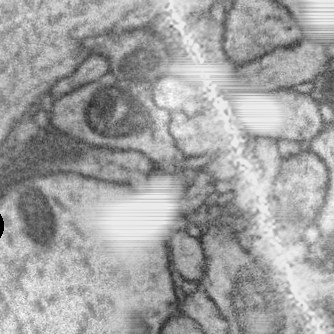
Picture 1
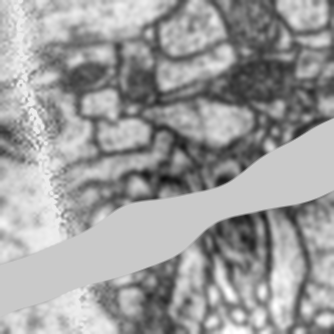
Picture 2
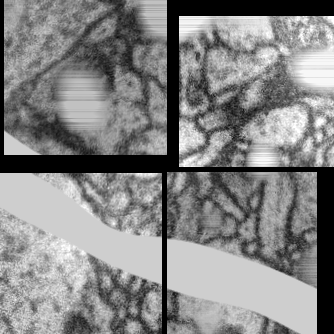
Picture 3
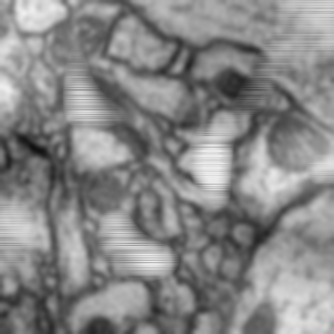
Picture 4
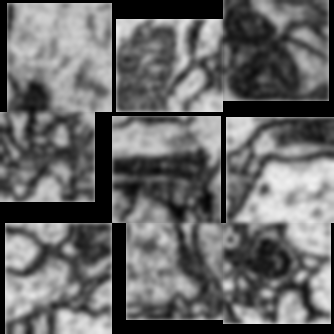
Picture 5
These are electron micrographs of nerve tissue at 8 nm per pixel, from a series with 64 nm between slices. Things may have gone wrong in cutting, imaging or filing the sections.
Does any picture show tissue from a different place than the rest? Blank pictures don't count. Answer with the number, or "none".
none

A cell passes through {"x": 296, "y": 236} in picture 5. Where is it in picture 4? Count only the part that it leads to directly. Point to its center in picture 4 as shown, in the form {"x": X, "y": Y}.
{"x": 171, "y": 98}

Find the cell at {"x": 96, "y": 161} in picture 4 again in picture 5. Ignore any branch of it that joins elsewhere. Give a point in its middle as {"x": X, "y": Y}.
{"x": 10, "y": 298}

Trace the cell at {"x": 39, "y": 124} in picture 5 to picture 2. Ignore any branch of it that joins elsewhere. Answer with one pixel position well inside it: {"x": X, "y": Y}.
{"x": 137, "y": 186}

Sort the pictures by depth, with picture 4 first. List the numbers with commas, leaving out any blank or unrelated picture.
4, 3, 2, 1, 5

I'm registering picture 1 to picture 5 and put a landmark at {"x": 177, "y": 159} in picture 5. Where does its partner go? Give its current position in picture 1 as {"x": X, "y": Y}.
{"x": 333, "y": 306}

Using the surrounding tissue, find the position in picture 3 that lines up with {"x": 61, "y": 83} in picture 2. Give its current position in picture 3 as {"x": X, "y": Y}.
{"x": 112, "y": 35}

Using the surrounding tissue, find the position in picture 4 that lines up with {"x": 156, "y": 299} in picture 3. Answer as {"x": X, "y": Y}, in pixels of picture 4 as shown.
{"x": 178, "y": 290}

